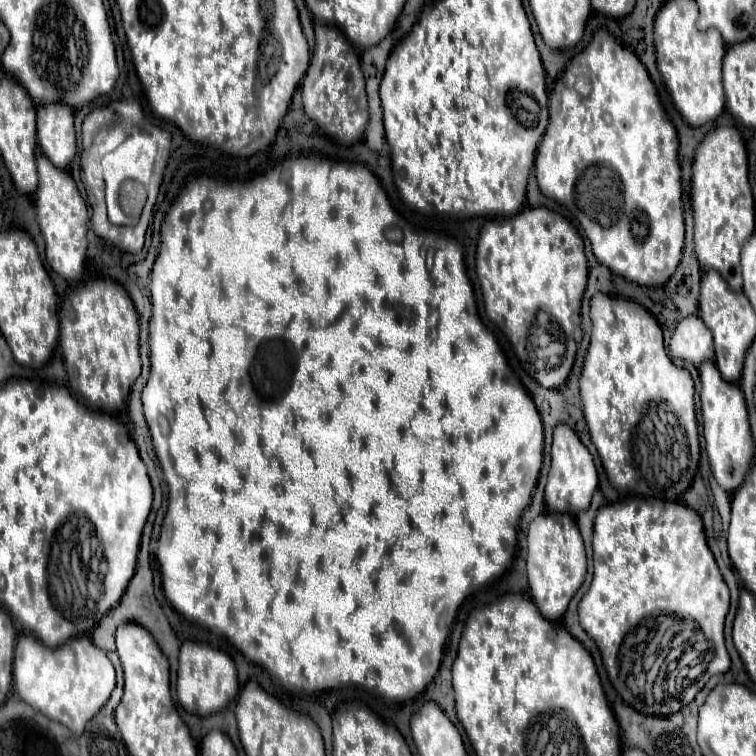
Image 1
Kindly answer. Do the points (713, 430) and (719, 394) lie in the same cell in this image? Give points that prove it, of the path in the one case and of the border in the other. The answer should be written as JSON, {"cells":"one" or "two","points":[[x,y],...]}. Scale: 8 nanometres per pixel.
{"cells":"one","points":[[718,412]]}

